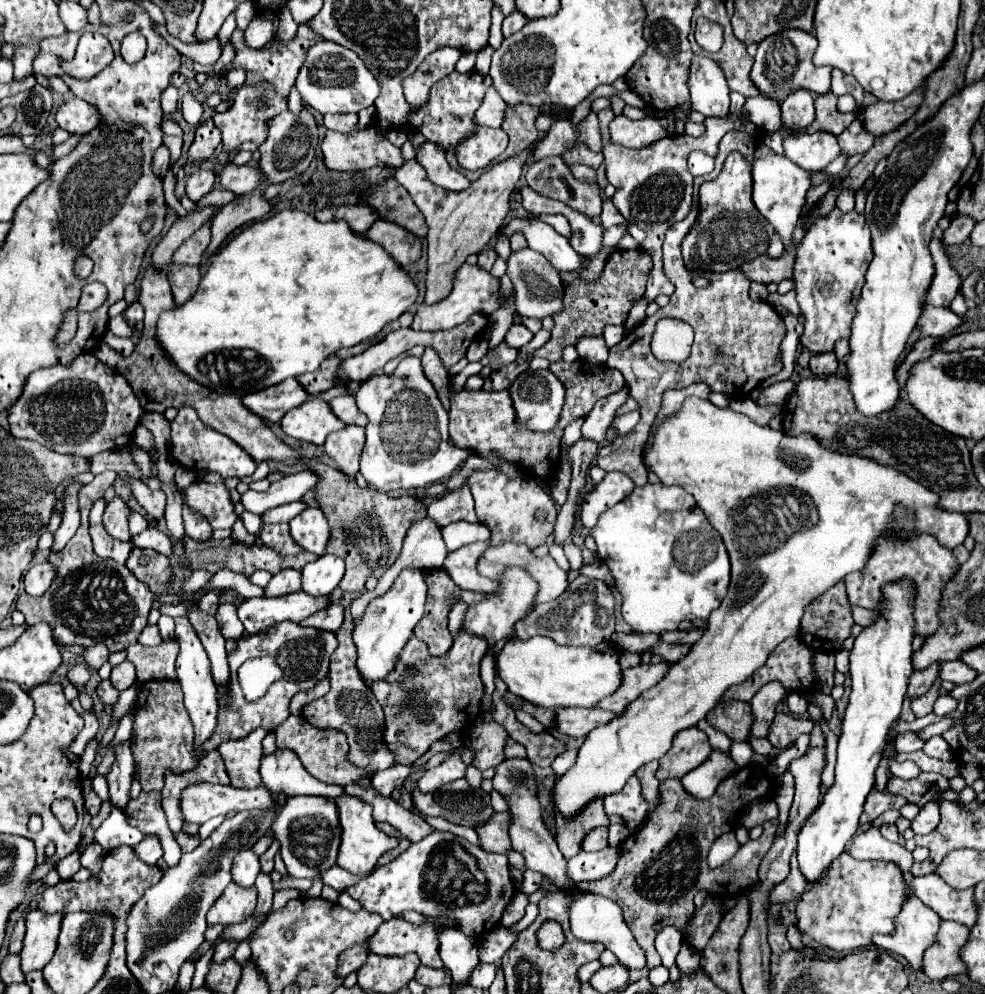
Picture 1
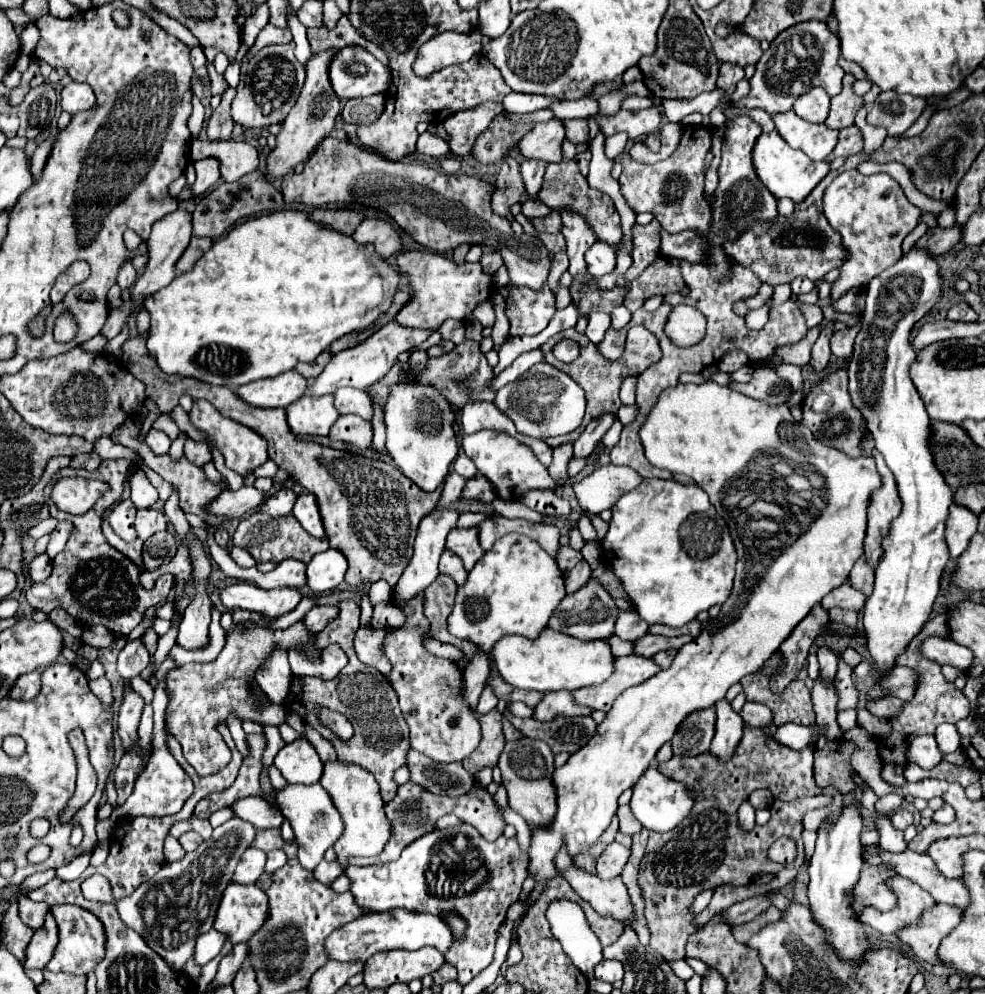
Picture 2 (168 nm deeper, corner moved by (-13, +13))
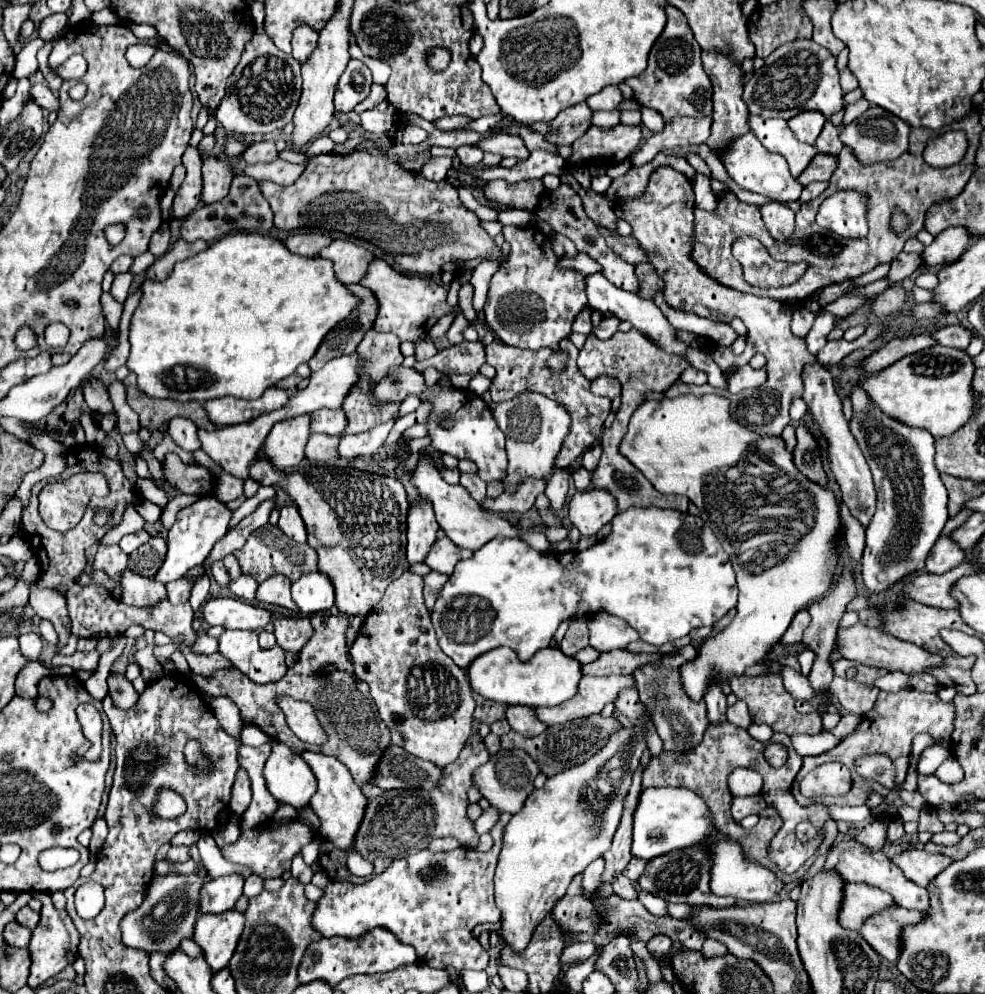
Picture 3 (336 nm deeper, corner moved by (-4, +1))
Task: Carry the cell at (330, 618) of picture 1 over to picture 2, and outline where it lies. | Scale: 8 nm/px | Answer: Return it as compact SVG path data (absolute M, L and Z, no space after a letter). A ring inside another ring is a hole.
M317 605L317 607L313 607L301 621L303 621L303 625L311 631L311 633L319 633L319 631L323 631L325 629L325 625L327 623L331 623L335 617L337 617L337 607L321 607L321 605Z

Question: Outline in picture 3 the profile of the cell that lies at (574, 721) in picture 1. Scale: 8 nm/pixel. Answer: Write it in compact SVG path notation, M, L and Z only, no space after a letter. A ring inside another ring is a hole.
M516 705L516 707L510 707L508 713L506 713L506 721L510 723L512 731L518 731L526 737L536 737L540 735L542 731L546 731L546 723L542 723L538 717L536 717L536 709L534 707L526 707L526 705Z

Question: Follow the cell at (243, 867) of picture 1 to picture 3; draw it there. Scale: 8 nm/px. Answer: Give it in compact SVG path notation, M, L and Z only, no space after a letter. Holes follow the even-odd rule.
M240 873L210 879L206 887L202 887L202 899L200 899L202 913L222 913L234 909L236 901L242 895L244 881L246 879Z

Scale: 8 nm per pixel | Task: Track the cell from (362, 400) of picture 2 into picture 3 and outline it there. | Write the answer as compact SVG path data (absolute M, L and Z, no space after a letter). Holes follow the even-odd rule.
M318 409L310 417L314 433L342 435L346 429L346 415L342 409Z

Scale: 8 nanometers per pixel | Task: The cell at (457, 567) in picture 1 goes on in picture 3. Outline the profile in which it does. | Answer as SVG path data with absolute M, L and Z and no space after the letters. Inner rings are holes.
M444 537L434 543L434 547L430 549L430 555L426 557L424 563L438 573L452 575L456 563L462 559L468 559L468 557L470 557L470 551L456 547L448 537Z

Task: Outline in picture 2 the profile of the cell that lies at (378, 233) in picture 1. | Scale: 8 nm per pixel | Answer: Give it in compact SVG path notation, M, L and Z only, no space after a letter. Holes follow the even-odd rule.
M363 219L351 237L357 243L371 243L383 259L391 259L403 249L397 231L383 219Z

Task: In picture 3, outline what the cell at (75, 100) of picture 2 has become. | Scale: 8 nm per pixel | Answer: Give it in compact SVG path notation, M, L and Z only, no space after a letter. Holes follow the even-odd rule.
M38 83L38 85L34 85L32 89L30 89L30 95L32 95L32 99L42 107L42 109L48 109L48 111L60 111L60 99L48 89L48 85L42 85L42 83Z

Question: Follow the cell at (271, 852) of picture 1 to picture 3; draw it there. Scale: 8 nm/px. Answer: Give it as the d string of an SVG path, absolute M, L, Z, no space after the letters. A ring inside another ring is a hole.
M250 875L244 883L244 895L248 895L248 897L262 893L262 889L264 889L264 877L260 877L260 875Z

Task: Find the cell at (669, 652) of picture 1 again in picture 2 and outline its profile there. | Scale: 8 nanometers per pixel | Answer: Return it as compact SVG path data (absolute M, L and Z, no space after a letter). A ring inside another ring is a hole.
M645 635L643 639L637 639L635 641L635 647L633 647L633 653L639 655L639 657L647 657L651 659L655 653L659 651L665 651L665 649L679 649L681 645L689 643L691 635L681 635L681 637L661 637L661 635Z

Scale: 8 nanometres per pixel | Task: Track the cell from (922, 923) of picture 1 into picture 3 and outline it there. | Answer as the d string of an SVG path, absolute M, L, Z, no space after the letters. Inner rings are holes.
M846 883L840 923L846 929L860 931L868 917L882 913L894 905L894 897L866 883Z

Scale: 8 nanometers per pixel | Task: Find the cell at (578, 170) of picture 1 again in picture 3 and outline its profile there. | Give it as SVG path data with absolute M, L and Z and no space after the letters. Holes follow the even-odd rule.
M514 123L514 125L510 127L510 131L508 131L508 133L522 137L522 139L526 141L526 147L528 147L530 151L534 151L534 149L544 149L544 151L548 151L548 149L550 149L552 153L558 153L558 147L556 147L556 145L552 145L552 143L544 141L544 137L542 137L540 133L532 131L532 129L530 129L530 127L526 127L526 125L518 125L518 123Z

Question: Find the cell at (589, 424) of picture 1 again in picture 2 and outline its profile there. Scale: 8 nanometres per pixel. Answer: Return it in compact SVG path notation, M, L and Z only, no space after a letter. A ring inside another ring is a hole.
M609 413L593 419L585 427L585 431L581 433L581 437L573 443L573 457L587 459L595 451L595 447L601 443L603 435L609 431L609 427L611 427L613 421L615 421L615 415L609 415Z

